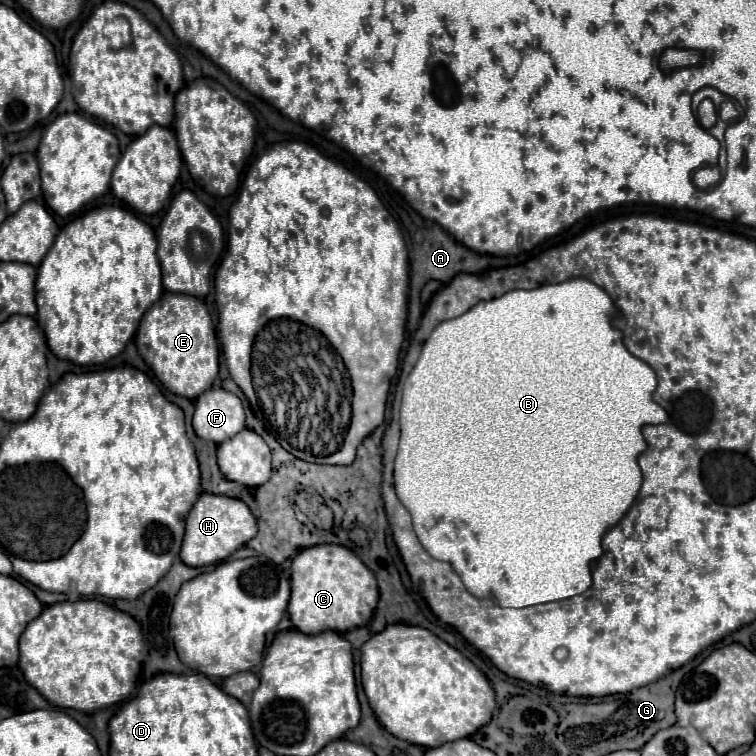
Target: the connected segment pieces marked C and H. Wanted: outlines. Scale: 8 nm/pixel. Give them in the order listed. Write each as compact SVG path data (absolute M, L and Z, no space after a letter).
M314 545L302 549L291 564L291 596L288 615L292 625L306 635L322 631L346 633L362 627L378 605L378 583L374 573L342 545Z
M202 493L188 515L180 559L188 567L206 567L220 563L228 559L236 549L244 547L256 533L258 533L256 519L244 501L224 495Z

